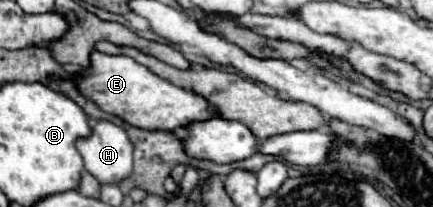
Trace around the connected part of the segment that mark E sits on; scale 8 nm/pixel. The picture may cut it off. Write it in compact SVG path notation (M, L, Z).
M93 52L91 66L87 72L79 74L77 84L81 94L93 100L103 112L115 114L121 120L129 122L131 126L143 130L171 132L175 128L185 128L193 122L203 122L221 116L219 108L215 108L215 104L211 104L203 96L159 78L149 68L145 68L143 64L135 62L129 56L111 56L103 52Z

